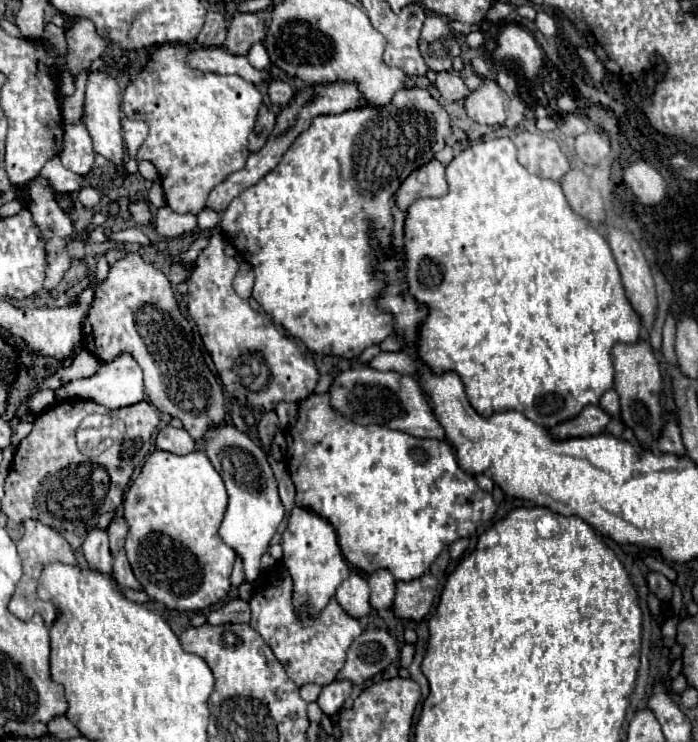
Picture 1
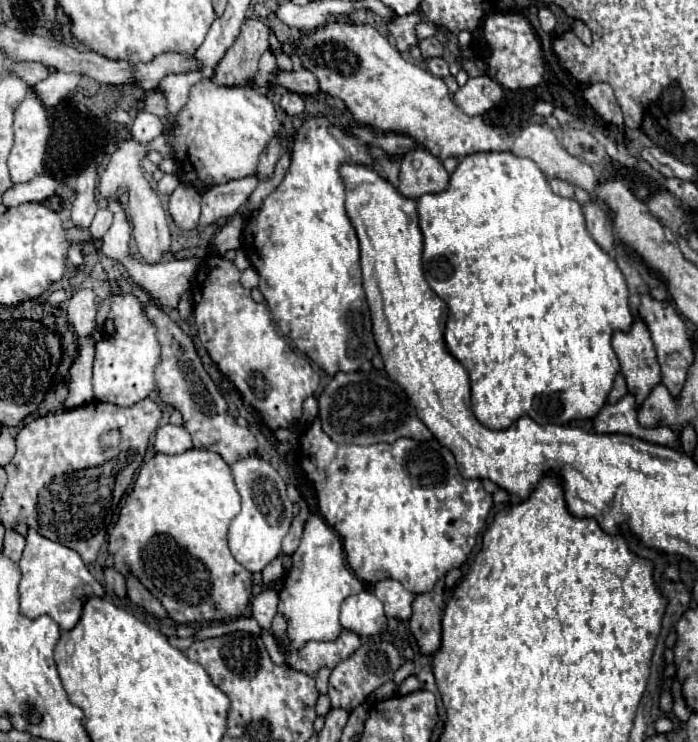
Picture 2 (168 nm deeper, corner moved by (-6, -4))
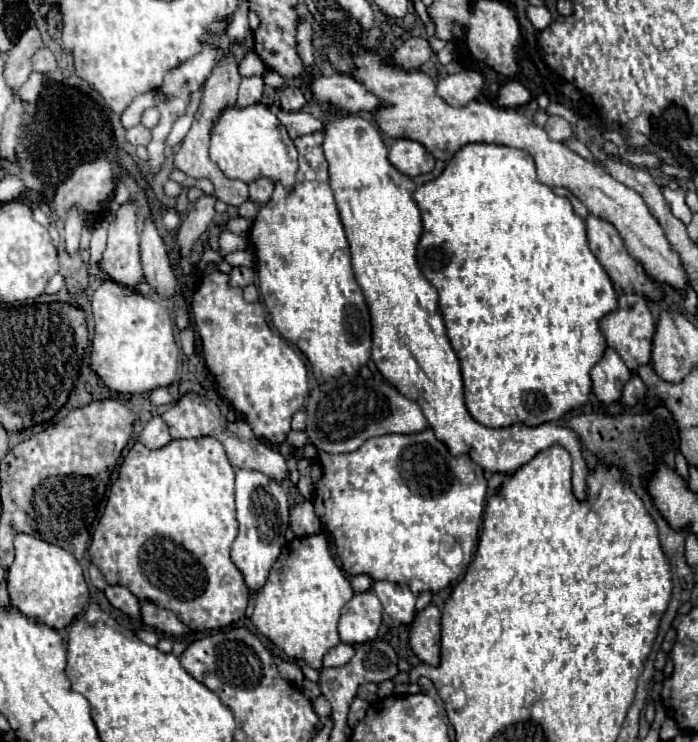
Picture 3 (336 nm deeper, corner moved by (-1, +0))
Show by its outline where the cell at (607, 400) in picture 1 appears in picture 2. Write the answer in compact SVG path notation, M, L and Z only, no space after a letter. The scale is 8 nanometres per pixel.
M619 374L617 378L615 378L615 384L613 384L613 388L611 388L611 392L609 392L609 402L611 404L615 404L619 398L623 398L627 394L627 386L625 386L625 380L623 380L623 376Z

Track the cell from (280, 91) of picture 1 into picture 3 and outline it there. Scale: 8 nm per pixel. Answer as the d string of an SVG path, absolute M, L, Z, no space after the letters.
M288 86L282 90L282 96L280 96L280 106L284 112L294 112L294 110L300 110L302 106L306 104L304 100L304 94L300 92L300 88L294 88L294 86Z

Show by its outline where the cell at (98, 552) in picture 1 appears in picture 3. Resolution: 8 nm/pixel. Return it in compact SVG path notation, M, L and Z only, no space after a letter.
M106 586L104 594L116 610L124 612L126 616L130 616L134 620L140 620L140 602L128 588L124 588L124 586Z

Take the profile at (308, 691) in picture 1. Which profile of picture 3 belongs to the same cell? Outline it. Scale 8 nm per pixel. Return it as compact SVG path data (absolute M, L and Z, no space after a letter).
M300 536L282 548L266 586L256 598L250 620L288 658L304 660L314 670L320 670L324 654L340 642L336 628L340 610L352 596L354 590L336 566L326 536Z

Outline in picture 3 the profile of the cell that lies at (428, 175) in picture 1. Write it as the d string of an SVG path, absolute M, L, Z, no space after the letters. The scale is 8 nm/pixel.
M400 138L392 144L390 162L406 176L414 178L418 174L428 174L434 170L434 156L420 144L408 138Z

